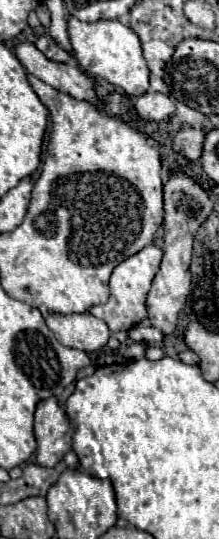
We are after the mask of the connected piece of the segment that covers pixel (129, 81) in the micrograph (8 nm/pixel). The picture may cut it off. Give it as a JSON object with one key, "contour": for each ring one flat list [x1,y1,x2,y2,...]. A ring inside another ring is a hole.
{"contour":[[70,17,68,37,72,43,74,57,86,73,108,81,130,97,140,97,148,91,148,63,142,55,138,35,128,25,106,19,100,19,96,23,82,23,76,17]]}

